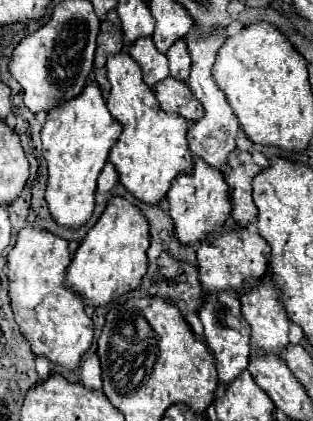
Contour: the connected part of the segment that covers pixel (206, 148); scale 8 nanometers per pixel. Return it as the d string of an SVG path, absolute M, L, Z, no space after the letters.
M194 25L192 31L184 37L184 41L188 45L188 53L192 57L192 73L188 77L188 85L206 109L204 117L190 125L188 145L194 155L202 157L206 163L210 163L212 167L218 167L218 169L226 163L228 153L232 149L236 149L236 135L238 135L238 119L234 117L234 111L230 111L230 103L226 101L226 95L218 89L218 83L212 77L216 53L218 53L220 45L226 41L226 37L228 37L228 27L224 27L224 25L216 25L212 31L202 31L202 29L198 29L198 25Z

